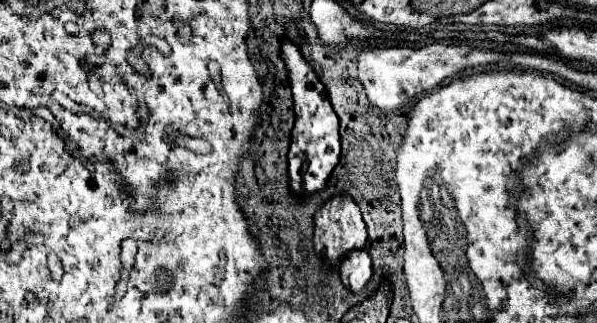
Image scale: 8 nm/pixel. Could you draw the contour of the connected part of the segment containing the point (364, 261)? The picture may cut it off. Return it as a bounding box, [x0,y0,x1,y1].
[340,251,372,293]

